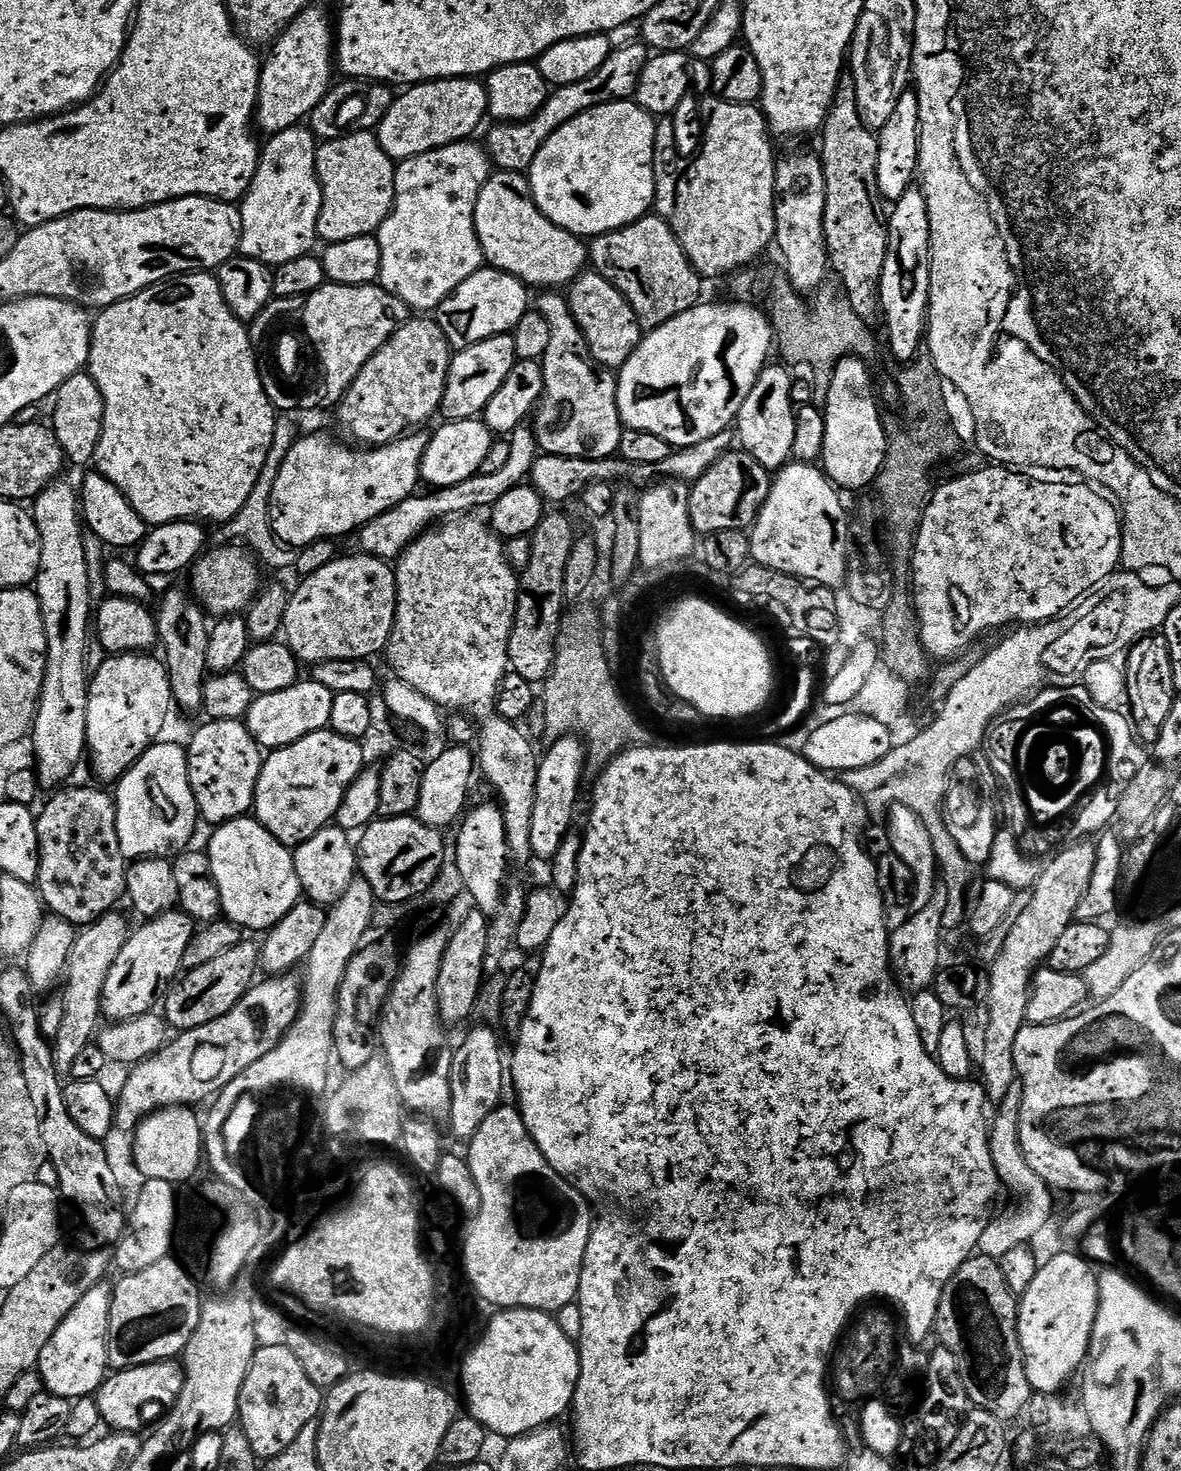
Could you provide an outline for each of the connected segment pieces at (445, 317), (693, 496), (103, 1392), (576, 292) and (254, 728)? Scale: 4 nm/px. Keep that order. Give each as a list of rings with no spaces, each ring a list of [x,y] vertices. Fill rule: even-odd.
[[[491,266],[481,267],[454,291],[436,310],[436,321],[455,351],[469,348],[488,337],[505,335],[530,310],[527,285]]]
[[[730,450],[702,478],[698,478],[688,493],[689,520],[698,534],[719,534],[726,530],[751,529],[756,523],[758,514],[768,492],[772,488],[773,477],[751,456],[751,451]]]
[[[163,1360],[137,1368],[113,1371],[100,1385],[100,1391],[95,1393],[94,1399],[100,1411],[100,1419],[105,1425],[112,1427],[109,1429],[120,1434],[136,1434],[143,1424],[153,1423],[152,1408],[171,1408],[179,1398],[183,1385],[183,1367],[176,1360]]]
[[[585,270],[577,280],[573,280],[566,295],[590,354],[604,368],[620,369],[632,357],[642,339],[642,329],[630,302],[626,302],[612,281],[595,270]]]
[[[301,678],[284,690],[257,695],[243,716],[243,722],[261,749],[285,748],[304,738],[306,734],[323,732],[328,728],[333,695],[333,692],[326,690],[326,686],[321,686],[311,678]]]

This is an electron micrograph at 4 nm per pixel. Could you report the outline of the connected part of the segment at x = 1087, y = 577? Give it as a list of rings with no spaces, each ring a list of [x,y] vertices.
[[[988,466],[992,468],[980,468],[977,472],[968,472],[965,476],[956,476],[953,480],[948,480],[944,485],[937,487],[935,491],[929,495],[927,504],[924,505],[924,515],[919,517],[920,528],[916,532],[916,544],[912,547],[912,604],[916,608],[916,623],[920,629],[920,641],[924,647],[924,651],[928,653],[929,657],[936,662],[951,662],[964,652],[972,643],[975,642],[979,636],[984,636],[987,632],[992,632],[995,628],[1004,628],[1007,624],[1010,626],[1031,626],[1033,624],[1040,624],[1045,620],[1053,619],[1055,616],[1062,614],[1072,603],[1078,598],[1087,595],[1093,588],[1099,587],[1104,580],[1110,578],[1113,572],[1121,567],[1120,551],[1122,550],[1122,534],[1124,529],[1122,527],[1122,517],[1118,511],[1117,505],[1113,503],[1107,495],[1101,494],[1095,487],[1089,486],[1084,482],[1076,482],[1080,484],[1051,484],[1048,480],[1031,480],[1031,475],[1021,474],[1016,470],[1009,470],[1004,466]]]

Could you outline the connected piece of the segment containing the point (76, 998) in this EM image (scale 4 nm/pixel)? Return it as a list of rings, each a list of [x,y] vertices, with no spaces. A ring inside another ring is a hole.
[[[120,910],[105,912],[92,924],[85,924],[75,933],[72,952],[68,956],[66,965],[68,985],[62,993],[64,1001],[62,1024],[54,1038],[54,1063],[57,1073],[71,1073],[74,1058],[78,1058],[78,1054],[82,1054],[82,1050],[93,1043],[98,1032],[96,1023],[102,1020],[100,1010],[102,986],[110,966],[114,966],[114,958],[118,958],[122,946],[126,946],[129,935],[128,920],[120,913]]]

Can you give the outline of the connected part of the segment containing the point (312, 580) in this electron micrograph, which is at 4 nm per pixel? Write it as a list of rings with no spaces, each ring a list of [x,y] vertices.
[[[365,554],[344,556],[330,561],[313,576],[305,576],[296,592],[289,595],[284,611],[283,639],[297,660],[311,666],[323,660],[368,660],[375,652],[383,653],[396,617],[396,574],[387,560]]]

